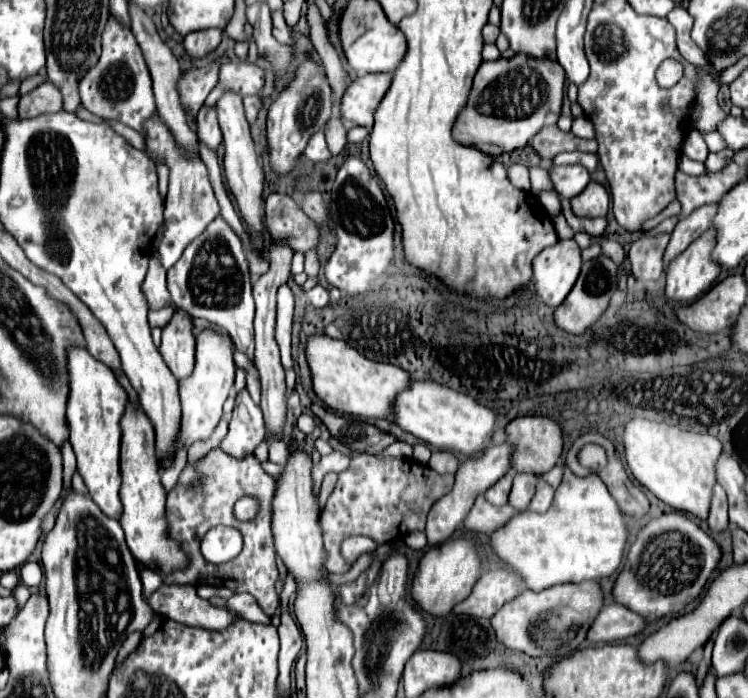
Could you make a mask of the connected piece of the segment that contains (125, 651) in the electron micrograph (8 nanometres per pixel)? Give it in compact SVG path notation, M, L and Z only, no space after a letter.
M136 631L133 633L130 633L128 637L124 640L124 643L122 643L122 647L120 648L120 651L118 652L115 667L120 665L122 661L132 652L136 647L139 645L139 643L142 640L142 632Z

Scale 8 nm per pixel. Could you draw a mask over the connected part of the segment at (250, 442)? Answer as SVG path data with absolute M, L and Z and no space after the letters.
M248 391L236 395L236 405L230 421L228 435L224 437L220 449L234 459L254 455L256 447L264 441L264 421L260 407L254 405Z

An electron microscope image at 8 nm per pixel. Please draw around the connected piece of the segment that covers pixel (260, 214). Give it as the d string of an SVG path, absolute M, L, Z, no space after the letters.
M226 91L218 103L216 103L216 113L218 113L218 121L220 121L220 129L224 135L224 171L226 171L226 179L228 179L228 189L230 193L236 197L238 209L248 225L250 237L256 237L258 241L252 241L252 245L262 251L262 241L260 241L260 231L262 231L262 219L264 219L264 201L262 201L262 187L264 187L264 171L262 171L262 163L256 155L254 149L254 141L250 137L250 125L244 117L244 107L242 107L242 97L238 93Z

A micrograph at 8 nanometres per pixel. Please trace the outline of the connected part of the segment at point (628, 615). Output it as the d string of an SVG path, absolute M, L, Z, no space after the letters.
M612 603L606 605L600 615L596 617L596 621L590 627L588 633L588 641L592 643L612 643L612 641L620 641L620 639L628 639L640 631L644 631L648 619L630 611L624 605Z

